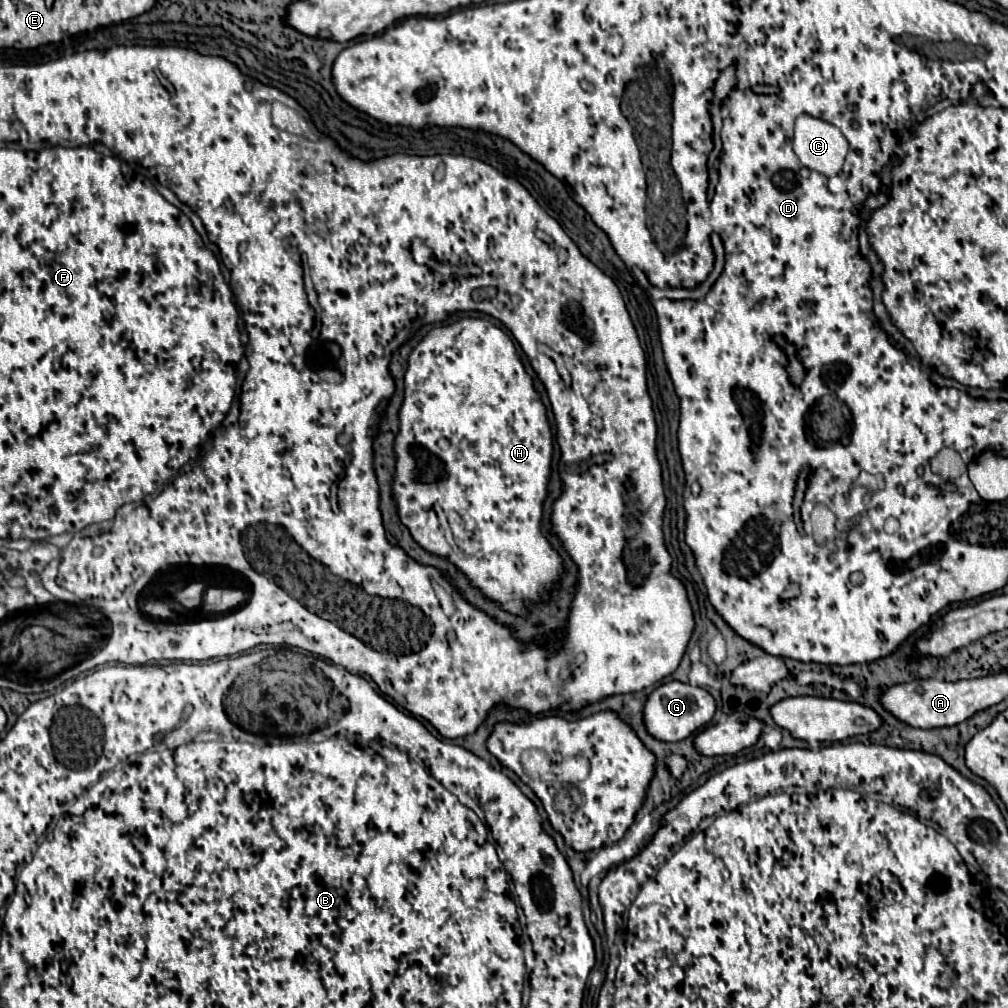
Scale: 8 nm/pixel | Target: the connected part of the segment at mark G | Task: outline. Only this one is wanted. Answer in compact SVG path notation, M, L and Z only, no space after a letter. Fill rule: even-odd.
M670 681L656 687L644 703L644 725L646 731L660 741L682 741L694 731L702 729L714 715L716 701L702 687L692 687L682 681Z

